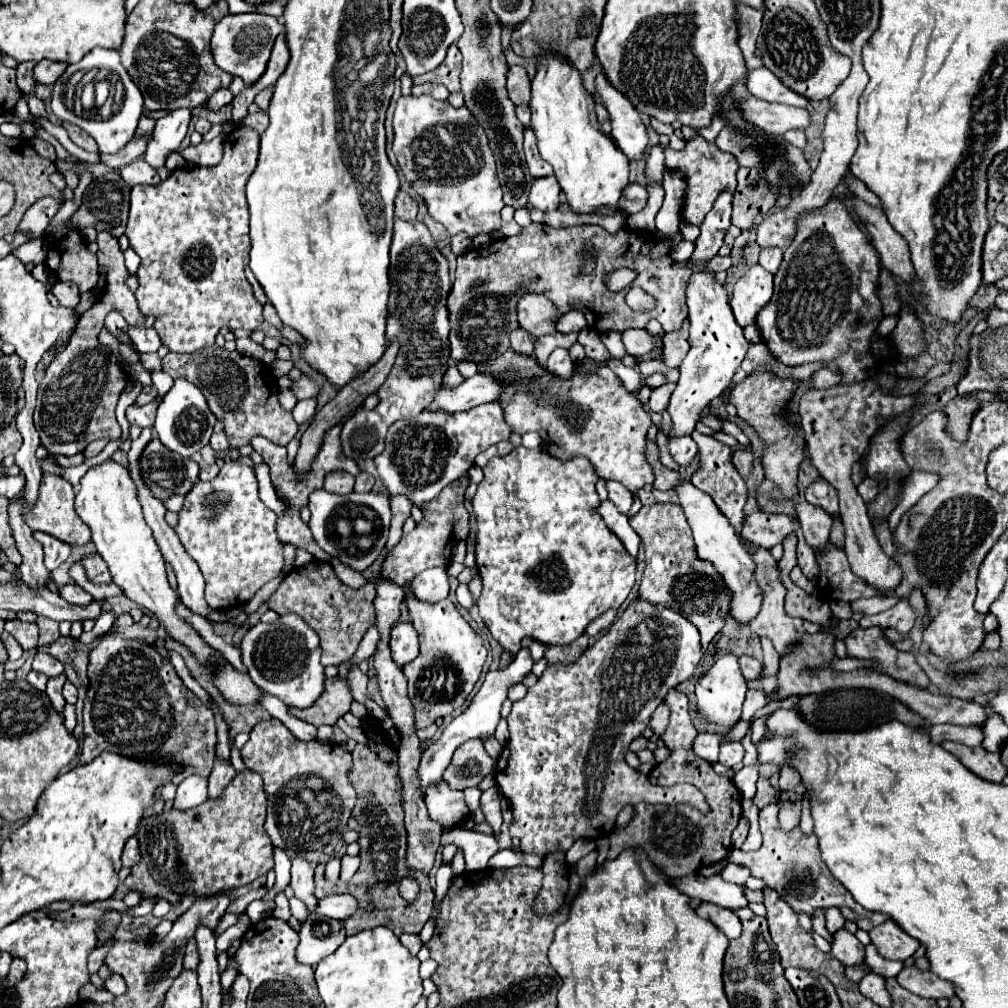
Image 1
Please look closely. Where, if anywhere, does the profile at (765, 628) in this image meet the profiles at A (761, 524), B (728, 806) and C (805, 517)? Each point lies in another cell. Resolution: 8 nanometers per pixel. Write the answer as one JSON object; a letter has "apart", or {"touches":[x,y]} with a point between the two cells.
{"A":{"touches":[764,547]},"B":"apart","C":"apart"}

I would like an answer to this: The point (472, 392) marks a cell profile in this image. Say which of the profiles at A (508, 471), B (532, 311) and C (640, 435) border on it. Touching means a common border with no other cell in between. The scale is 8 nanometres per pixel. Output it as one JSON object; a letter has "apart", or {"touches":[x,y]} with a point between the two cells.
{"A":"apart","B":"apart","C":{"touches":[496,379]}}

